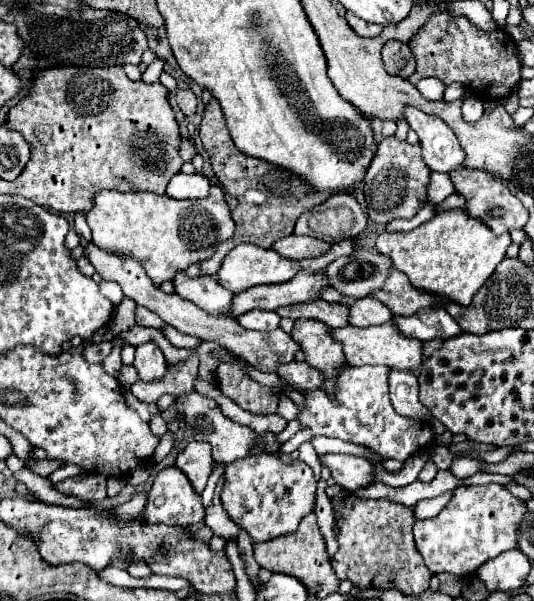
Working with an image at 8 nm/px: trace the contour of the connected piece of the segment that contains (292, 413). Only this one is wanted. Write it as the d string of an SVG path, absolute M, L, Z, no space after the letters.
M280 397L280 407L278 407L278 415L282 415L284 419L296 419L296 413L298 413L298 409L296 409L296 405L292 403L292 399L290 397Z

